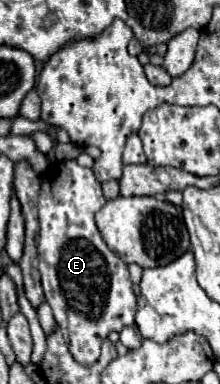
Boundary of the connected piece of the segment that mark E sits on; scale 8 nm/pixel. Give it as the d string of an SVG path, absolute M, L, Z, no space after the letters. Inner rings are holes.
M76 160L58 162L50 174L42 178L38 200L38 260L42 288L72 358L82 366L96 364L108 332L134 326L136 314L136 296L132 292L128 266L106 246L94 222L96 212L104 204L100 182L90 168L80 166Z

